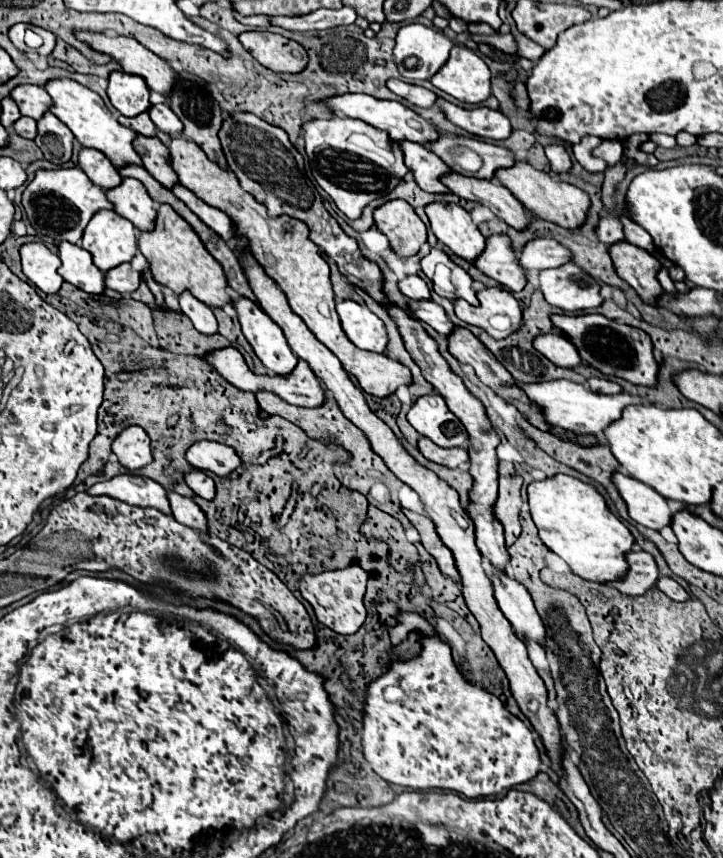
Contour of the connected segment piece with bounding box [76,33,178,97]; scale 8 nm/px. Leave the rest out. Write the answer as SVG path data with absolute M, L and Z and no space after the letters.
M78 33L76 37L86 41L96 51L114 57L126 73L144 77L146 85L152 91L158 91L166 97L166 93L174 89L174 77L178 77L178 73L172 69L172 65L168 61L162 61L162 57L158 57L156 53L150 53L150 49L142 47L136 39L132 37L110 39L100 33Z

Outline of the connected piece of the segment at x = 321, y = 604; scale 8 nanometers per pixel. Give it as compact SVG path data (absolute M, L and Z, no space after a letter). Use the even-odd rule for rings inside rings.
M352 565L338 571L304 575L300 581L300 591L302 591L302 597L310 601L310 605L314 607L316 617L322 625L330 627L336 633L350 635L350 633L356 633L366 619L366 607L362 601L366 593L366 581L368 581L368 573L358 565Z

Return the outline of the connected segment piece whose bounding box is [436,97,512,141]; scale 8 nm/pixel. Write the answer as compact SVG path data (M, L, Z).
M442 97L436 99L436 105L442 109L442 113L446 115L448 121L452 121L454 125L462 127L464 131L468 131L472 135L500 141L500 139L506 139L512 131L510 121L500 111L494 111L488 107L464 109L464 107L458 107Z

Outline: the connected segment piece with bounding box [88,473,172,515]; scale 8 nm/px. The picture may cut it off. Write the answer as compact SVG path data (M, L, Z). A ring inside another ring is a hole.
M132 473L116 475L108 481L96 483L88 489L90 495L110 495L128 505L136 507L154 507L166 515L170 513L170 503L166 501L166 489L150 477L140 477Z

